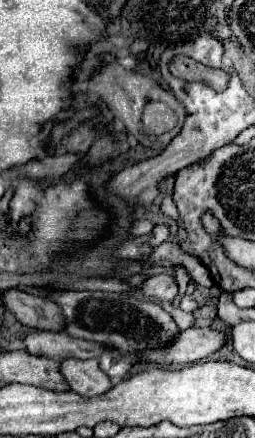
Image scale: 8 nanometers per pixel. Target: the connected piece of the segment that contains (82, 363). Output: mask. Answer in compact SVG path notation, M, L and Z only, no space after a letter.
M65 358L61 362L61 374L69 388L81 396L99 396L113 386L111 380L99 370L99 362L95 358L91 360Z

